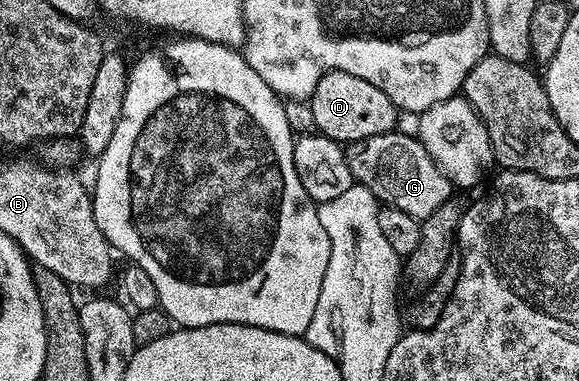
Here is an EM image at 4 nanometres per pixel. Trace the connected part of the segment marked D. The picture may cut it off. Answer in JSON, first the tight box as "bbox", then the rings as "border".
{"bbox":[309,73,397,145],"border":[[[325,73],[321,81],[317,81],[317,89],[313,89],[309,102],[313,109],[316,132],[340,145],[356,143],[365,137],[377,137],[386,131],[394,131],[397,127],[397,109],[393,101],[389,101],[389,97],[381,93],[377,85],[369,85],[369,81],[353,77],[353,73]]]}

